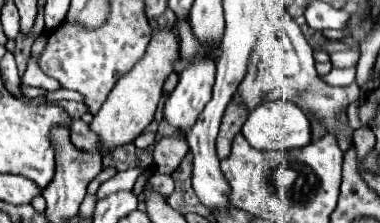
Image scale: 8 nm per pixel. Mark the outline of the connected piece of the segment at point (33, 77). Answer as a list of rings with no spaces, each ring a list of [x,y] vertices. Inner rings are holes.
[[[29,60],[29,66],[27,66],[21,82],[25,86],[41,86],[41,88],[45,88],[49,92],[53,92],[53,90],[59,88],[59,82],[55,82],[55,78],[49,78],[39,66],[35,66],[33,60]]]

